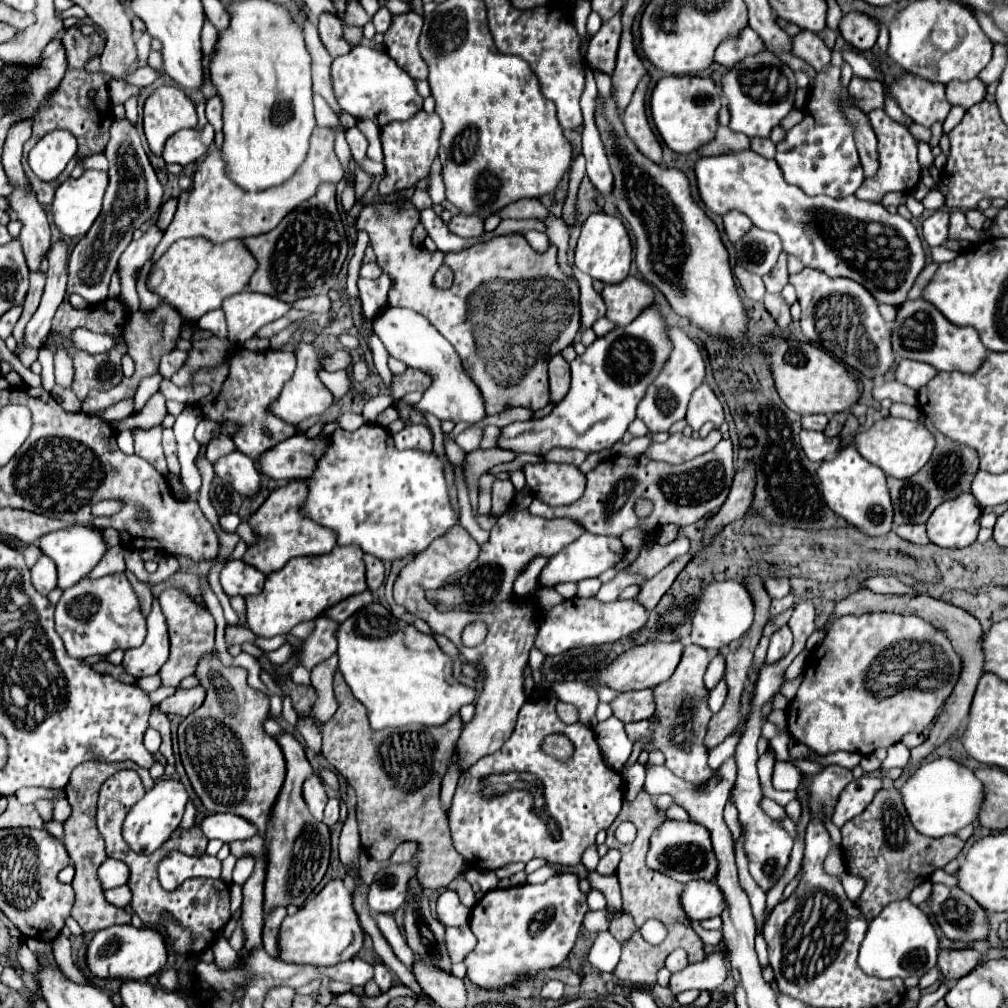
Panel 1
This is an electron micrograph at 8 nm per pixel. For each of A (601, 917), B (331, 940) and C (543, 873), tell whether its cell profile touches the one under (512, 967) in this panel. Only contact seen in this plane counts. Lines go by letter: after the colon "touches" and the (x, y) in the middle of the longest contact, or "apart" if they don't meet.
A: touches (583, 918)
B: apart
C: touches (542, 882)

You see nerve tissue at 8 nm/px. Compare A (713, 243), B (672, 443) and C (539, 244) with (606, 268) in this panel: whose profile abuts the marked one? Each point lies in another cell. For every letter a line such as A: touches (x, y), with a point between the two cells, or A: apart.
A: touches (630, 236)
B: apart
C: apart

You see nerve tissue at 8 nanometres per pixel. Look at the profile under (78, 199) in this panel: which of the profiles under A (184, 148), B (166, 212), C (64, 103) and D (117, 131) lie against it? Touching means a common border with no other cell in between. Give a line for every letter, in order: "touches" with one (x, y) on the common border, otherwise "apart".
A: apart
B: apart
C: touches (53, 196)
D: touches (100, 209)

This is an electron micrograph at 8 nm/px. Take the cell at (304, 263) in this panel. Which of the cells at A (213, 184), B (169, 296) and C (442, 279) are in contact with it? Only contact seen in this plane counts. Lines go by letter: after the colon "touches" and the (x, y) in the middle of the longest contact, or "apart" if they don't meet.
A: touches (291, 210)
B: touches (254, 260)
C: apart

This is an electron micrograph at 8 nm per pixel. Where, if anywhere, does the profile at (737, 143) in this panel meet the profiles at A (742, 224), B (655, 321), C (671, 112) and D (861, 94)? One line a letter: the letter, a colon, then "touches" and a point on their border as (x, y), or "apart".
A: apart
B: apart
C: touches (711, 140)
D: apart

